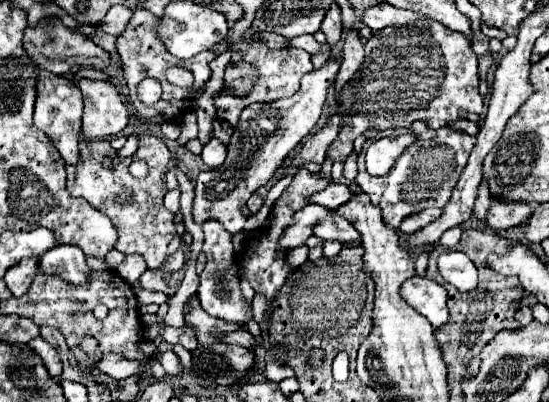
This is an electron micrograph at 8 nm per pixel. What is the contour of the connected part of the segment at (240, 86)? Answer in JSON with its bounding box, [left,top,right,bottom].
[224,62,258,98]

